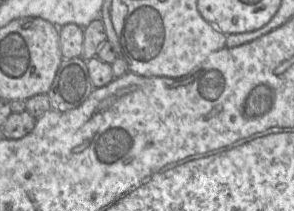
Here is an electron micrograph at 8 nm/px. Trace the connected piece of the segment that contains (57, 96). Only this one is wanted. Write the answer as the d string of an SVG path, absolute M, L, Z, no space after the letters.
M63 58L46 94L52 109L67 111L80 106L94 89L87 60Z

